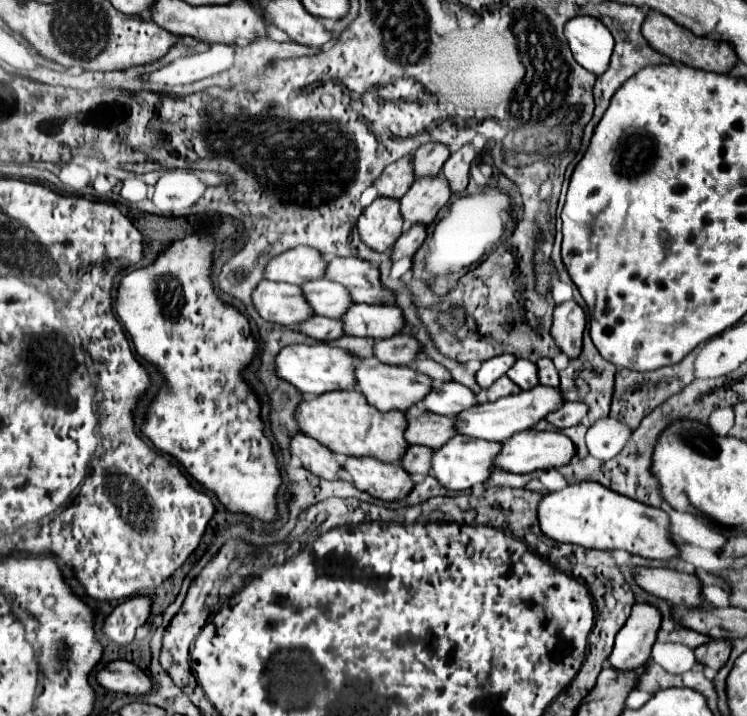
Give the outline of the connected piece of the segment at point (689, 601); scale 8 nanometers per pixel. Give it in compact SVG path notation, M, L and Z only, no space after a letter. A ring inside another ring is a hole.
M632 567L632 577L640 589L680 607L700 605L700 585L694 575L668 567Z

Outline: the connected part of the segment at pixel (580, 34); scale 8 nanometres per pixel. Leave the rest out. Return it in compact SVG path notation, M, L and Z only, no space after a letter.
M576 15L566 23L564 35L574 59L584 69L596 75L602 75L608 69L614 39L600 19L590 15Z

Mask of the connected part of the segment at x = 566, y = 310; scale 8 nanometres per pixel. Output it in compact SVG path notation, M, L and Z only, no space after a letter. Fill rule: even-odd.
M572 299L554 307L552 337L562 353L570 359L578 357L582 351L582 333L586 327L586 315L582 307Z

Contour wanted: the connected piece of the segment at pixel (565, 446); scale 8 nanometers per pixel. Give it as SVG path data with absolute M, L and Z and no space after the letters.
M532 429L532 431L520 431L520 433L508 437L502 443L502 449L494 459L494 467L510 471L510 473L532 473L538 469L552 469L552 467L566 465L572 457L574 457L574 445L568 437L564 437L558 431L544 433L544 431Z

